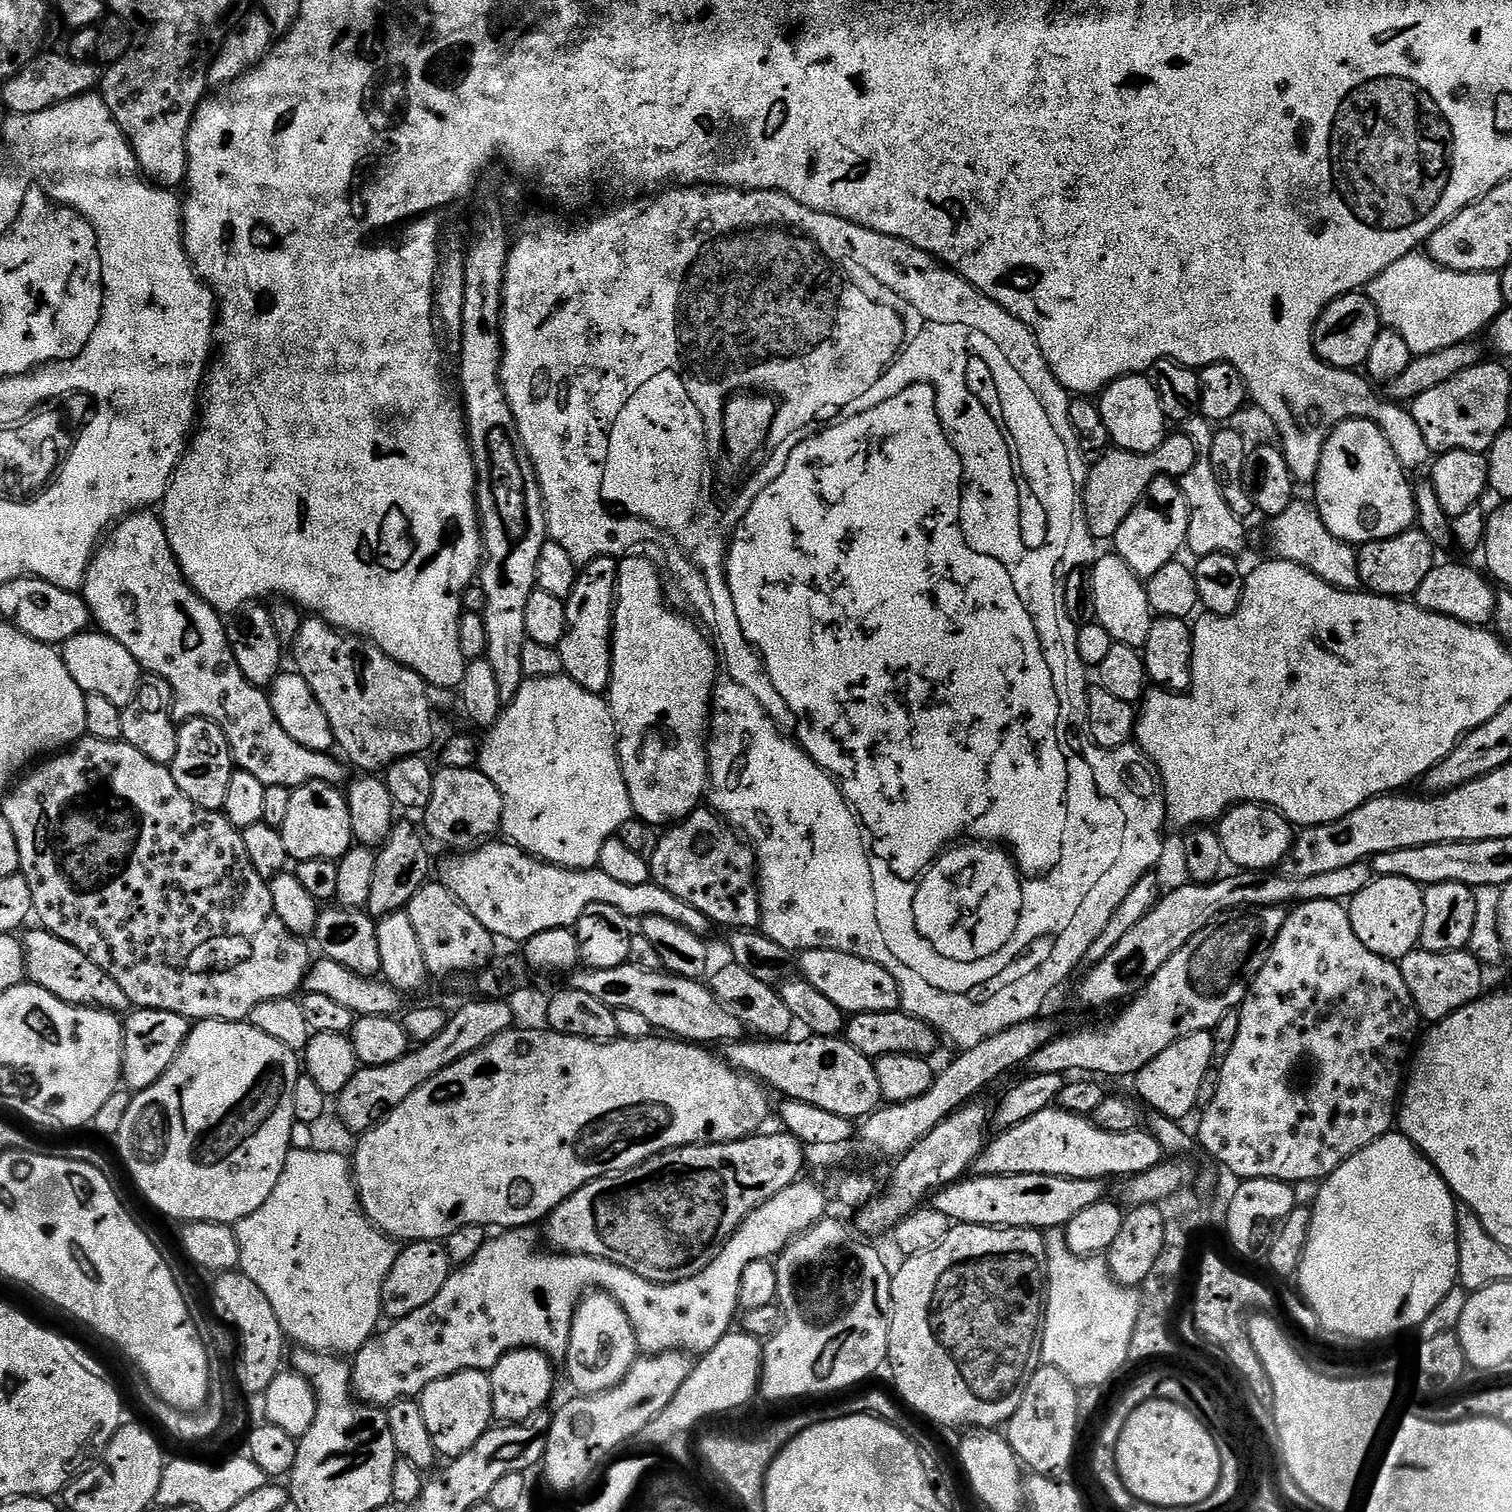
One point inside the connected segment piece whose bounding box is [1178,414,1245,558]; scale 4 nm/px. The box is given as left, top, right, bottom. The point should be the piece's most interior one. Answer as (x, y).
(1214, 528)

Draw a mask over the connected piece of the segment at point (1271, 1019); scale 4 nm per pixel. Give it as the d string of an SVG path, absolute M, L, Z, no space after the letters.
M1311 900L1305 904L1297 903L1285 915L1282 930L1278 930L1278 938L1266 958L1266 966L1258 970L1238 1011L1240 1014L1238 1038L1234 1038L1234 1046L1230 1046L1230 1054L1222 1057L1221 1064L1224 1065L1219 1065L1218 1068L1220 1074L1218 1094L1214 1094L1214 1102L1210 1102L1210 1106L1203 1109L1200 1140L1198 1136L1199 1147L1201 1144L1226 1171L1240 1176L1236 1178L1241 1181L1270 1178L1284 1180L1290 1185L1303 1180L1323 1182L1337 1166L1346 1162L1355 1152L1370 1146L1370 1142L1382 1138L1387 1132L1393 1131L1394 1121L1398 1116L1402 1081L1406 1076L1406 1065L1418 1040L1418 1032L1416 1036L1418 1013L1408 996L1399 963L1366 950L1366 946L1358 942L1358 934L1354 934L1354 926L1350 926L1348 909L1341 901Z

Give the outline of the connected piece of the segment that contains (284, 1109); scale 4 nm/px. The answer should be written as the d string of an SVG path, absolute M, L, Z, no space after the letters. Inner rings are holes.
M201 1020L191 1025L186 1042L182 1050L174 1058L174 1062L146 1090L135 1093L130 1102L130 1110L126 1110L126 1118L122 1118L122 1126L116 1131L114 1143L120 1151L120 1156L124 1159L124 1164L128 1167L128 1172L132 1175L134 1183L140 1187L140 1192L161 1212L164 1216L169 1216L172 1220L179 1222L199 1222L201 1224L226 1224L234 1226L242 1218L254 1214L266 1198L270 1198L270 1190L278 1183L279 1175L282 1174L283 1167L289 1152L293 1149L292 1133L294 1131L294 1121L292 1116L292 1092L298 1079L298 1056L278 1038L270 1038L270 1034L262 1034L253 1024L247 1022L237 1022L234 1020Z

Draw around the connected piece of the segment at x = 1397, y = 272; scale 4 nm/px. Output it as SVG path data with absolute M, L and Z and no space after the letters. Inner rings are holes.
M1413 254L1398 258L1394 266L1386 266L1368 283L1367 291L1374 294L1374 303L1381 321L1394 322L1396 331L1402 334L1413 357L1434 354L1446 350L1446 346L1462 344L1473 339L1476 331L1487 329L1494 319L1493 296L1499 293L1500 277L1494 272L1452 272L1434 263L1426 254Z

